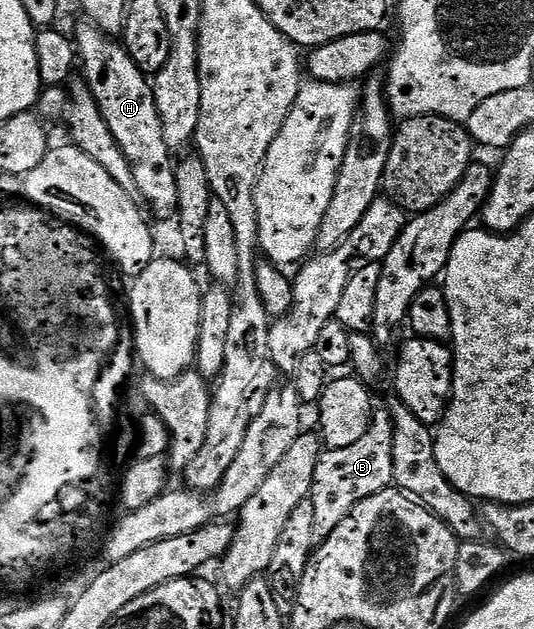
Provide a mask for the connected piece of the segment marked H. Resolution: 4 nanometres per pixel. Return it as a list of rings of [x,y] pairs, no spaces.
[[[84,25],[71,34],[77,48],[80,77],[91,88],[99,112],[103,112],[103,120],[107,120],[107,128],[111,128],[111,136],[115,136],[123,156],[127,156],[127,164],[131,164],[131,176],[135,176],[140,201],[145,201],[159,217],[172,219],[177,212],[177,172],[174,155],[167,148],[167,140],[163,140],[153,83],[114,35],[104,34],[95,25]]]

